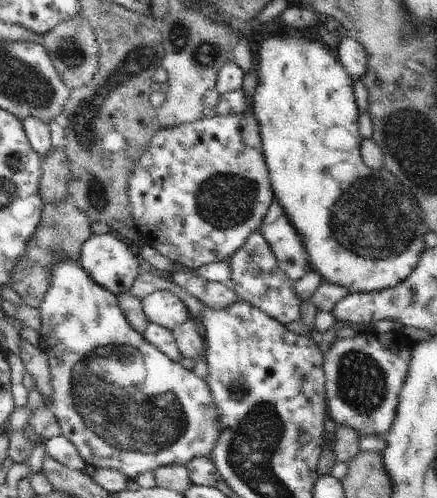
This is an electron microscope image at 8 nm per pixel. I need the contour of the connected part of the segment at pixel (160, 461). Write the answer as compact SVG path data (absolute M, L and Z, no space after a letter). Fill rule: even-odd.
M62 258L62 260L58 260L54 264L54 268L50 268L50 288L48 288L44 300L42 300L38 308L42 320L40 331L40 334L42 334L42 344L38 344L38 348L48 356L52 376L52 404L49 408L58 420L61 435L76 446L78 454L82 456L82 460L87 465L102 468L102 470L118 470L118 472L124 472L129 480L135 480L136 476L140 476L144 472L153 472L156 468L170 466L170 464L184 466L190 460L194 460L194 458L212 454L217 438L220 436L220 416L218 416L216 404L212 401L208 382L202 380L200 376L196 376L193 370L187 370L179 362L170 360L166 354L162 354L152 344L148 344L144 340L142 333L133 330L119 308L117 296L106 290L106 288L102 288L102 286L96 284L88 276L88 272L84 268L81 268L79 260Z

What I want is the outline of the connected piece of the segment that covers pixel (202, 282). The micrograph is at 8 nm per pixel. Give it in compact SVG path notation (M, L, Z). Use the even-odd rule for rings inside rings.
M180 270L180 272L174 272L173 281L212 310L230 308L230 304L240 300L238 294L232 288L229 288L226 283L202 279L192 271Z

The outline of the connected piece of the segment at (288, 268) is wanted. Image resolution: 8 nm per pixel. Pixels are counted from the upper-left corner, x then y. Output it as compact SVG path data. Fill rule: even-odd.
M276 196L270 202L259 232L274 250L280 270L294 283L311 270L304 242Z

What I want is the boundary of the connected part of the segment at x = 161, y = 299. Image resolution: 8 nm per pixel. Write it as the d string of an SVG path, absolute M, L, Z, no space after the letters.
M158 290L148 294L141 302L149 323L160 324L171 331L192 316L186 304L174 292L168 290Z

